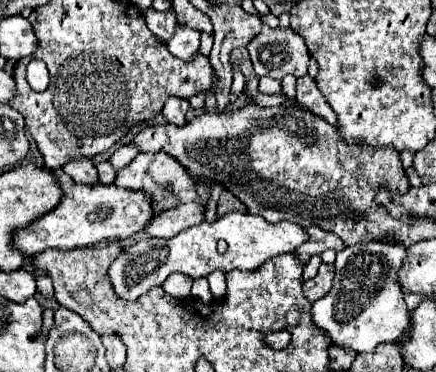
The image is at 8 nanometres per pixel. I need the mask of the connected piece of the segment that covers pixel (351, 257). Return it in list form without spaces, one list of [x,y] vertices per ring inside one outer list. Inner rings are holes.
[[[374,240],[368,244],[346,246],[336,254],[334,286],[326,296],[316,300],[312,306],[314,324],[330,334],[332,344],[352,348],[354,352],[372,352],[380,342],[398,342],[404,336],[406,328],[410,326],[410,318],[402,286],[398,284],[398,268],[402,266],[406,256],[408,250],[404,244],[390,244],[388,240]]]

